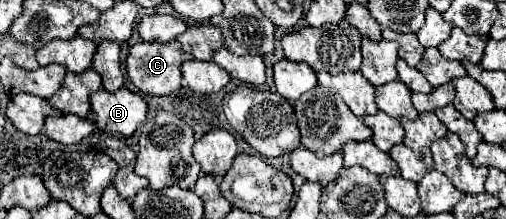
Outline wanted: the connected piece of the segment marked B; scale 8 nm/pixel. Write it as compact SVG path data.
M99 89L91 95L91 109L95 113L97 129L107 135L131 137L139 123L147 117L147 101L143 95L129 89L107 93Z

